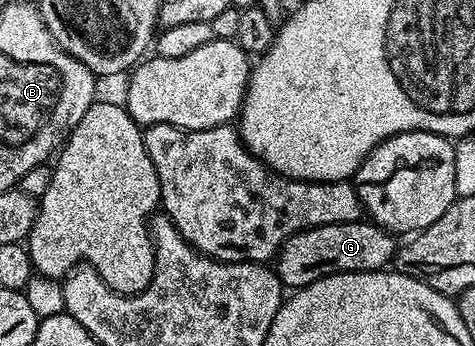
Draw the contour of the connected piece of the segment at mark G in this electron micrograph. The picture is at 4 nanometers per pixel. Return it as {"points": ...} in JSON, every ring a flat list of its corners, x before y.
{"points":[[371,220,330,223,322,227,309,227,286,239,274,258,274,268,280,276,280,284,295,291,326,275,387,269,393,264,397,248,397,238,382,226,372,224]]}

